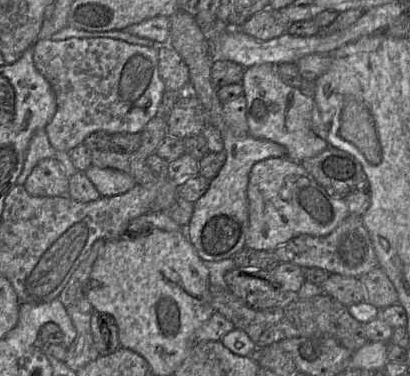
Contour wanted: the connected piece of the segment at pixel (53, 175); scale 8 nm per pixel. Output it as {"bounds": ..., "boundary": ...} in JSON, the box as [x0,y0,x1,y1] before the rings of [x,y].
{"bounds":[23,158,69,197],"boundary":[[[47,158],[37,163],[23,187],[36,197],[67,196],[69,178],[55,158]]]}

